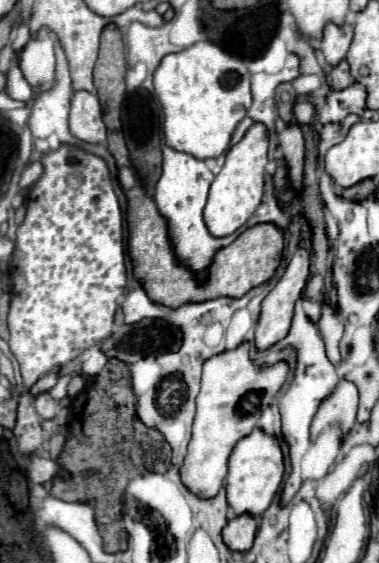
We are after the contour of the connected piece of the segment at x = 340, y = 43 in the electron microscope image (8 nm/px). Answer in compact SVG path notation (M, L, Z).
M327 25L325 27L323 39L321 39L321 53L331 67L339 65L345 59L347 49L351 45L351 37L353 37L351 25L341 25L341 27Z

